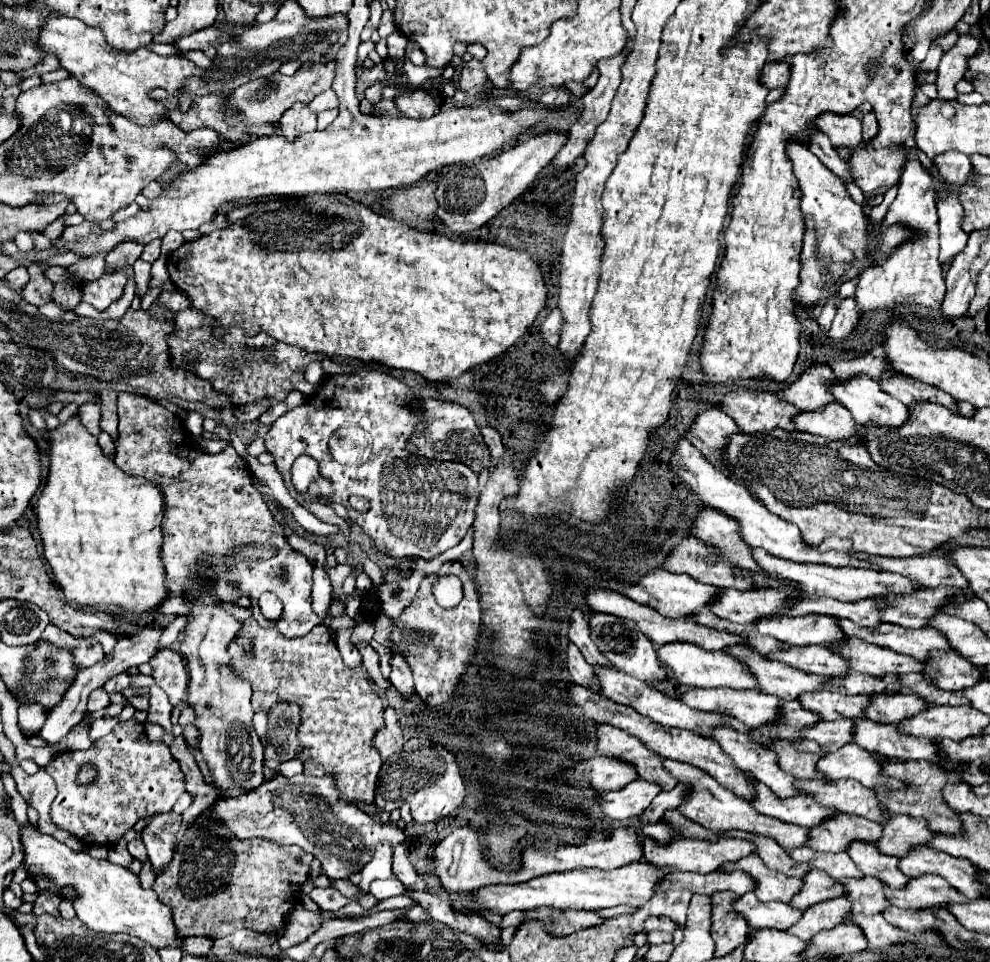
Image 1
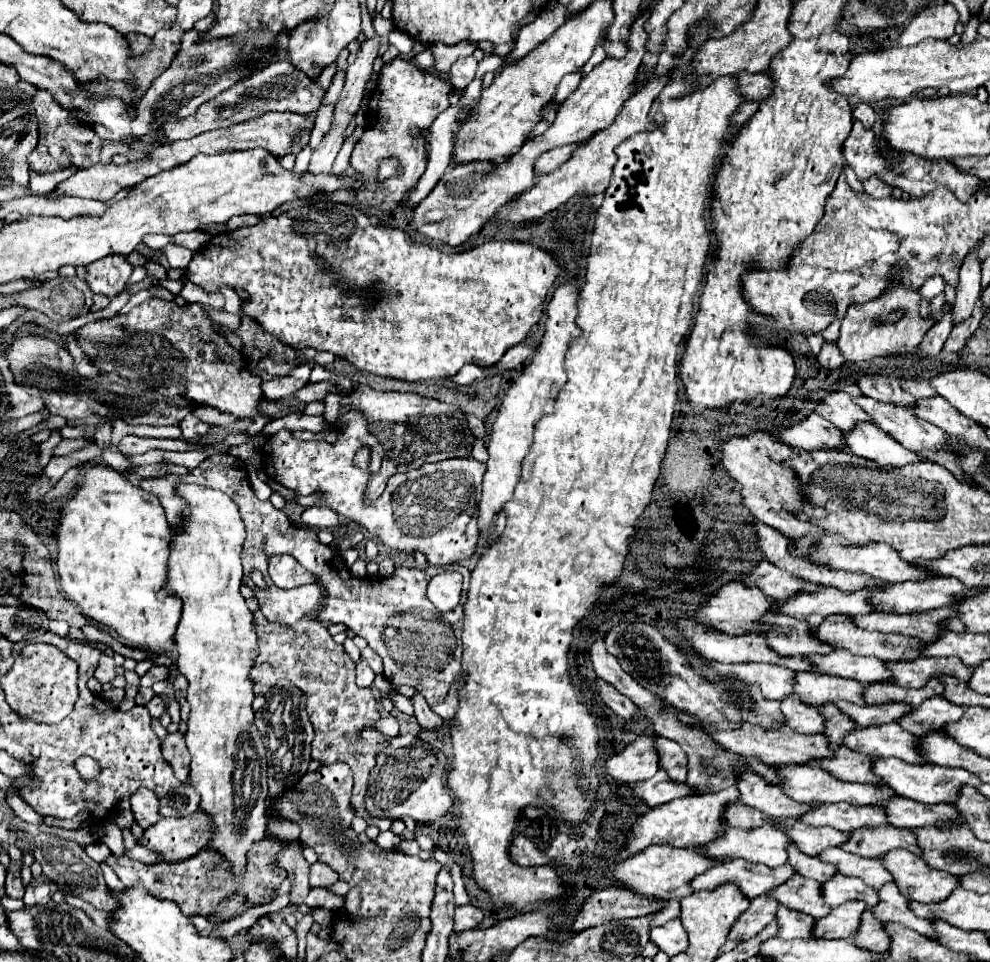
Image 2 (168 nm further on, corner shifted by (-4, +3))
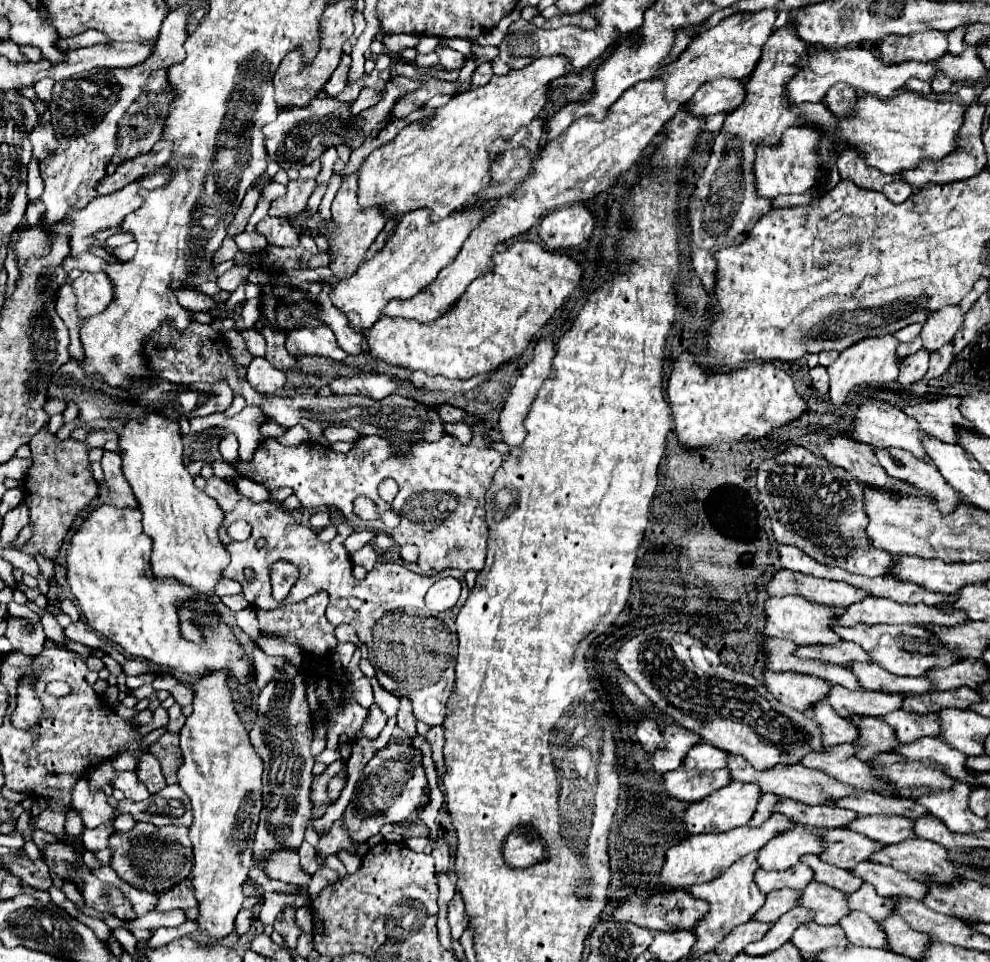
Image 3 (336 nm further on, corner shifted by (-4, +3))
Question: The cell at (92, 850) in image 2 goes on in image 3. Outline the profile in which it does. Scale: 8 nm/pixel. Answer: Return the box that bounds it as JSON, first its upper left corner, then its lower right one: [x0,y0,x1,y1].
[36,810,68,840]

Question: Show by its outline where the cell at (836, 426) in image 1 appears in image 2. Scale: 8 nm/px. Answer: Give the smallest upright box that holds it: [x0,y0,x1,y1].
[846,422,920,468]

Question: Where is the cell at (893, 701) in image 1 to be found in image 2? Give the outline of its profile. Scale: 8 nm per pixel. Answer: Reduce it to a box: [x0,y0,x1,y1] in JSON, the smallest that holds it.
[898,696,964,736]

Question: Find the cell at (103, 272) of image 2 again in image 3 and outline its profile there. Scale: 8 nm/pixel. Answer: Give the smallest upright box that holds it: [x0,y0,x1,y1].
[72,272,112,318]

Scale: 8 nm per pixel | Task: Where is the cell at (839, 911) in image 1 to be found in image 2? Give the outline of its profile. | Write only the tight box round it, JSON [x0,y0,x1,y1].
[814,900,866,940]

